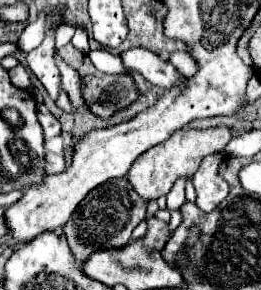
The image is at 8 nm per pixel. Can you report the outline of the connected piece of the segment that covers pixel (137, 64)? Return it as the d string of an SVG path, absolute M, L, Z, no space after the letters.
M142 48L126 50L122 54L122 62L128 70L140 72L150 84L156 84L166 90L174 84L182 86L182 82L186 82L186 78L182 74L178 74L170 62L164 62L150 50L142 50Z

